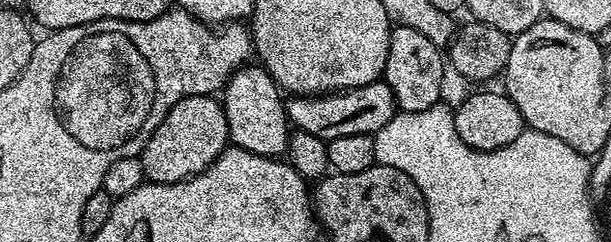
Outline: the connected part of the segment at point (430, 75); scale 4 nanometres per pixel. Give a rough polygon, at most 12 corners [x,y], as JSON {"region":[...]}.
{"region":[[393,27],[383,81],[402,112],[441,103],[446,56]]}

